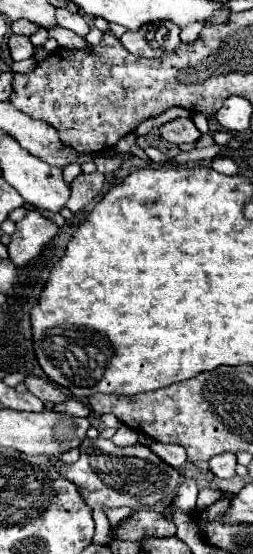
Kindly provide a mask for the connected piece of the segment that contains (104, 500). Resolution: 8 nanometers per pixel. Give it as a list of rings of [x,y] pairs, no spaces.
[[[85,438],[81,442],[81,458],[71,466],[65,466],[59,458],[53,456],[49,456],[49,460],[67,480],[71,480],[81,490],[89,508],[93,508],[95,522],[105,522],[105,514],[101,510],[103,506],[107,508],[129,506],[137,510],[143,506],[169,502],[183,480],[181,472],[177,468],[169,468],[169,464],[165,464],[155,452],[149,452],[149,446],[135,444],[119,448],[113,444],[113,440],[107,438],[95,438],[95,440]]]

